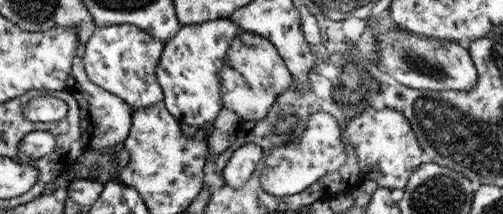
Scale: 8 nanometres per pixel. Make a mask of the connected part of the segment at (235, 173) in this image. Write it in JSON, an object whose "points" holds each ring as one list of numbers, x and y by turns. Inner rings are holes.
{"points":[[245,144,235,150,223,169,223,179,233,188,239,188,260,165,263,151,259,145]]}

